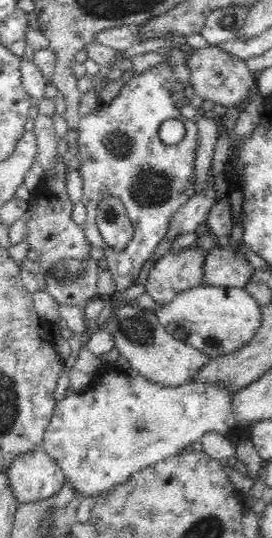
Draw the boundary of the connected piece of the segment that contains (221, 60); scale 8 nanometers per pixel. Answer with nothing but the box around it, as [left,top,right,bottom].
[186,46,256,107]

